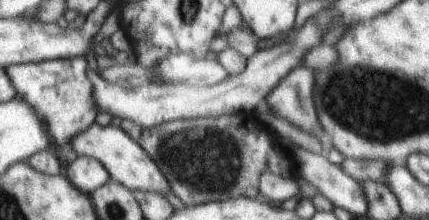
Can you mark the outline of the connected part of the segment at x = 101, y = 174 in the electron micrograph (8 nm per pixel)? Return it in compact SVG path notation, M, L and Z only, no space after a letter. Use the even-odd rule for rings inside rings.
M78 156L68 164L66 175L81 191L92 194L111 180L109 171L99 159Z

